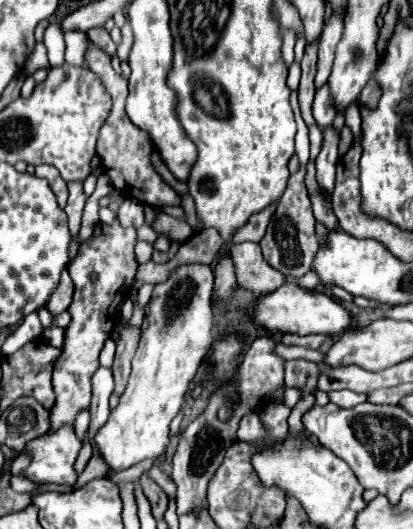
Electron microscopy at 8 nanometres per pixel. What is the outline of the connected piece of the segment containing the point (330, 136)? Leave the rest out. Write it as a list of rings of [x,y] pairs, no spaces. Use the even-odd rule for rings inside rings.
[[[327,126],[323,130],[323,144],[321,144],[321,152],[315,160],[315,168],[317,168],[319,184],[329,194],[333,192],[333,186],[335,186],[335,164],[339,160],[337,144],[339,144],[339,132],[333,126]]]

